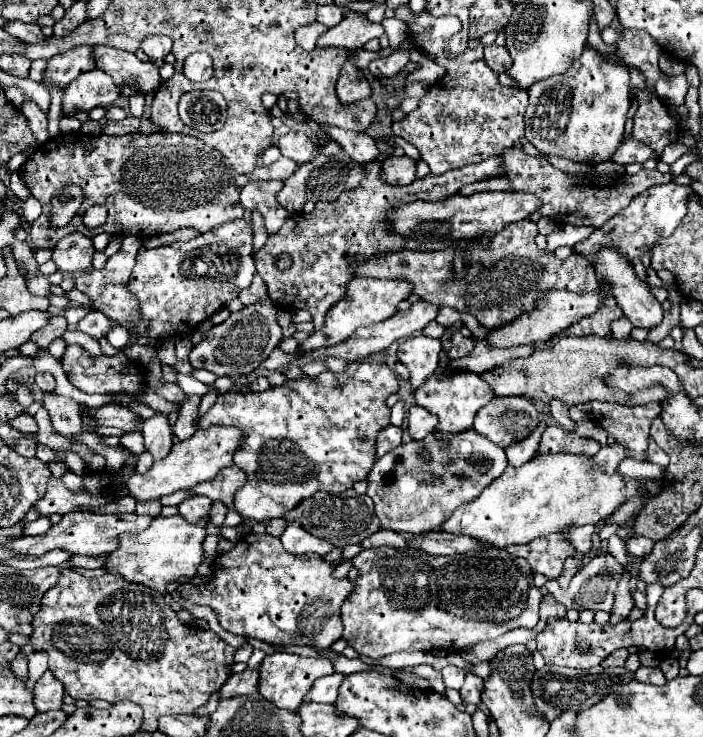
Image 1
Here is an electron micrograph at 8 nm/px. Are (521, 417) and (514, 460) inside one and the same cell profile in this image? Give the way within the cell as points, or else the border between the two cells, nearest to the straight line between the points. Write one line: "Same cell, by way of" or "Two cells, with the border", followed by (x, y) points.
Two cells, with the border (504, 449), (507, 449), (509, 446), (515, 445), (515, 442), (522, 442), (525, 438), (528, 438), (535, 431), (535, 428), (541, 423)

